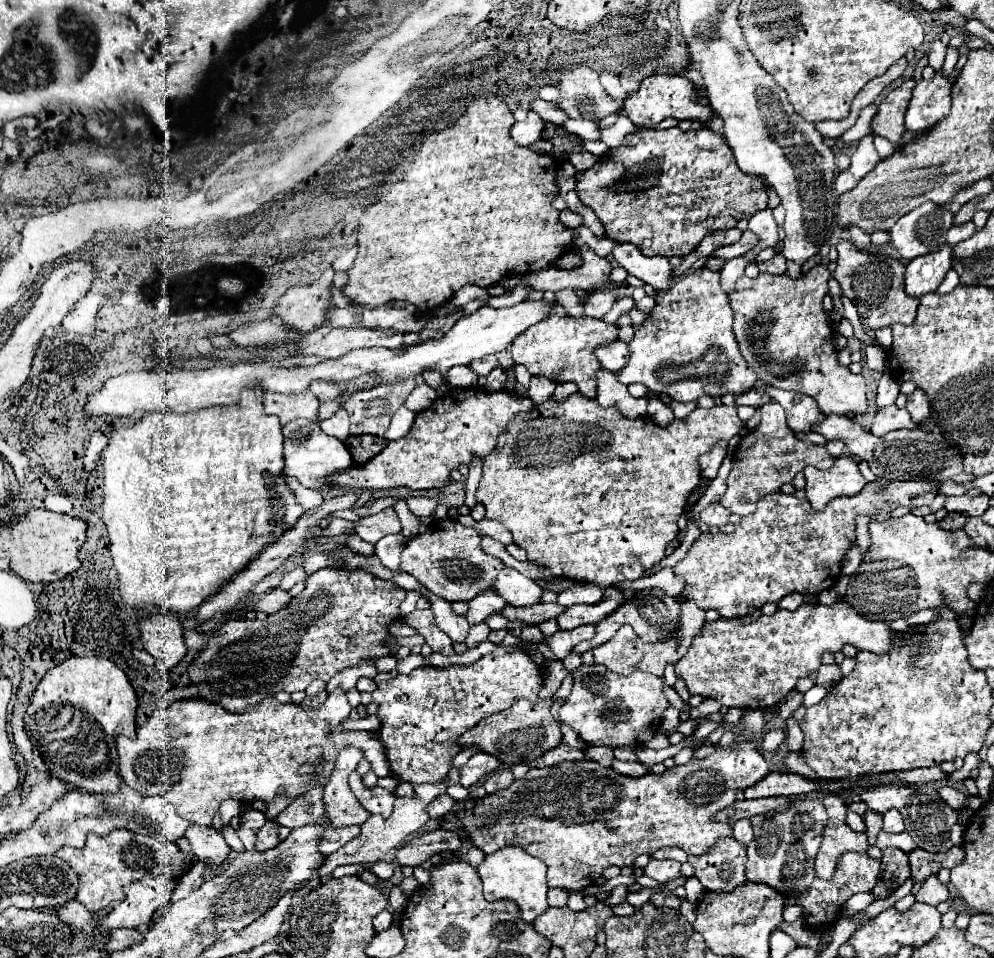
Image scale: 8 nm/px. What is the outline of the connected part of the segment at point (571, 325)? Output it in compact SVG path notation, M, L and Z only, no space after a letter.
M554 310L548 320L530 326L520 338L512 342L510 354L516 364L526 366L526 370L534 376L546 376L554 382L574 382L580 388L580 394L588 398L596 398L596 370L600 362L594 356L598 346L610 344L616 340L618 328L614 324L606 324L602 320L594 320L588 316L574 318Z

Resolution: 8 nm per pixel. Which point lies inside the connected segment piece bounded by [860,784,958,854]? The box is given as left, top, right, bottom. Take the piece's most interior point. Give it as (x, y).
(928, 820)

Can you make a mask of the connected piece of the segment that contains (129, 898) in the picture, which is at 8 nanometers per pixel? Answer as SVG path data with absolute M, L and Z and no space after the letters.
M162 872L158 876L144 876L142 880L124 886L126 898L120 904L116 904L114 910L106 918L100 918L100 930L102 932L98 934L98 938L104 942L106 932L112 930L112 928L138 928L138 926L150 922L150 918L154 916L154 912L160 910L164 904L168 904L172 900L176 882L178 880L176 880L176 876L172 872Z

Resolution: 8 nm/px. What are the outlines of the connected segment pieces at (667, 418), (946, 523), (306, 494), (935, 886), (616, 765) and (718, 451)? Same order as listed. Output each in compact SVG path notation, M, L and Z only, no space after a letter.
M650 398L648 400L648 416L658 424L658 426L668 426L674 420L674 414L668 404L664 404L660 398Z
M946 514L946 518L940 522L940 528L944 530L956 530L956 528L962 528L966 524L966 518L964 514Z
M284 476L284 482L292 488L292 492L296 494L296 502L308 510L308 508L316 508L320 506L324 500L322 500L322 494L318 490L312 490L312 488L306 488L306 486L300 486L300 482L290 482L292 478Z
M932 874L930 878L926 878L924 884L922 884L922 888L916 894L918 902L926 902L926 904L932 904L932 906L938 906L940 902L944 902L948 898L950 898L948 896L948 888L938 880L936 874Z
M614 760L610 768L614 768L618 774L624 774L624 776L644 776L648 772L646 766L640 762L622 762L622 760Z
M722 440L722 442L716 442L712 452L706 452L700 456L700 468L702 468L704 482L712 482L716 478L718 468L726 456L726 450L728 450L728 440Z

